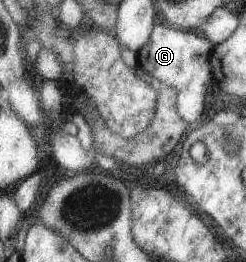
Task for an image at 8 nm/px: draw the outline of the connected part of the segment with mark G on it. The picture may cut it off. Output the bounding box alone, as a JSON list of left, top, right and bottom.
[138,24,216,123]

